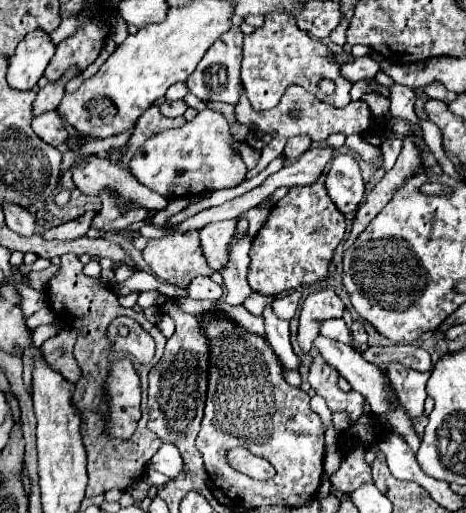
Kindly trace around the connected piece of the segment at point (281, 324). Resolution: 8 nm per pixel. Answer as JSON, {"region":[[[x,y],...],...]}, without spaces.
{"region":[[[271,306],[265,308],[263,318],[265,318],[265,338],[267,338],[267,342],[271,344],[271,348],[275,350],[275,354],[279,356],[279,360],[283,362],[283,366],[285,366],[287,370],[299,370],[301,360],[299,360],[299,356],[293,352],[291,342],[289,342],[289,322],[279,320],[279,318],[273,314]]]}

